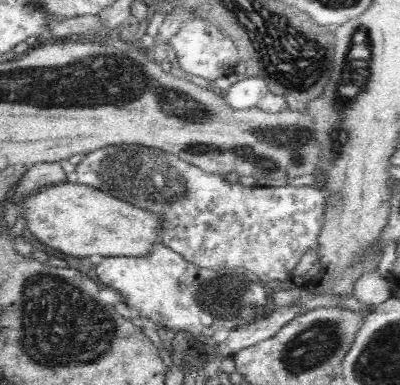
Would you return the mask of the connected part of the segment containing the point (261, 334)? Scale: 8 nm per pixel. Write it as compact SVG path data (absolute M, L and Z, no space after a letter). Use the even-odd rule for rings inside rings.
M285 305L283 309L277 309L273 315L259 323L251 322L251 325L240 326L230 330L230 334L224 342L217 346L218 355L222 359L234 359L235 355L242 349L257 345L259 341L273 337L288 321L295 319L301 313L299 305Z

